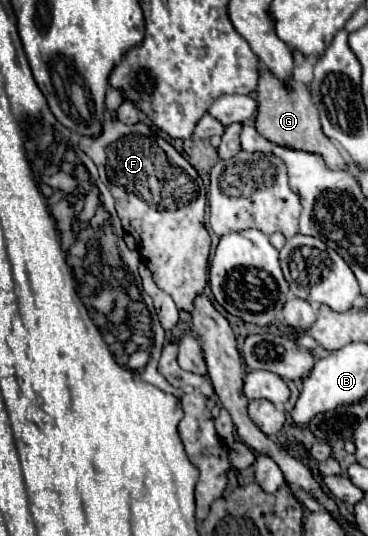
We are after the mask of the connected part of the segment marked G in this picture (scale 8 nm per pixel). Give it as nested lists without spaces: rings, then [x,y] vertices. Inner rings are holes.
[[[260,71],[260,81],[258,81],[258,115],[256,115],[256,121],[254,121],[256,131],[262,137],[266,137],[270,143],[274,143],[274,145],[320,155],[324,159],[326,167],[332,169],[332,171],[338,171],[338,169],[348,171],[348,159],[320,131],[320,117],[318,117],[318,111],[316,111],[314,103],[312,103],[310,91],[304,85],[296,83],[296,81],[292,81],[290,85],[292,85],[292,91],[288,91],[272,73]]]

